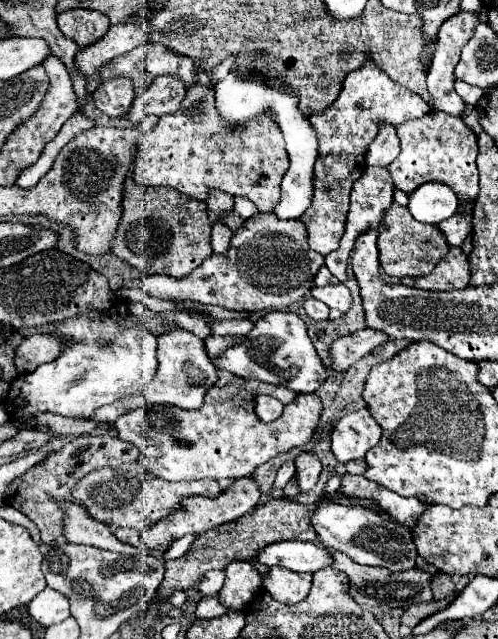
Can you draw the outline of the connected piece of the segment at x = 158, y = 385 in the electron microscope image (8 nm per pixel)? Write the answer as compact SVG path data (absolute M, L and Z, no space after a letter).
M172 329L172 331L158 335L158 371L156 371L154 379L150 381L146 393L140 391L140 393L122 397L110 405L102 405L88 419L96 421L96 423L116 421L122 413L142 407L144 403L164 403L164 405L178 405L182 409L198 409L204 401L206 389L210 389L210 385L214 385L216 379L218 379L216 367L212 365L208 353L206 353L204 341L192 333Z

